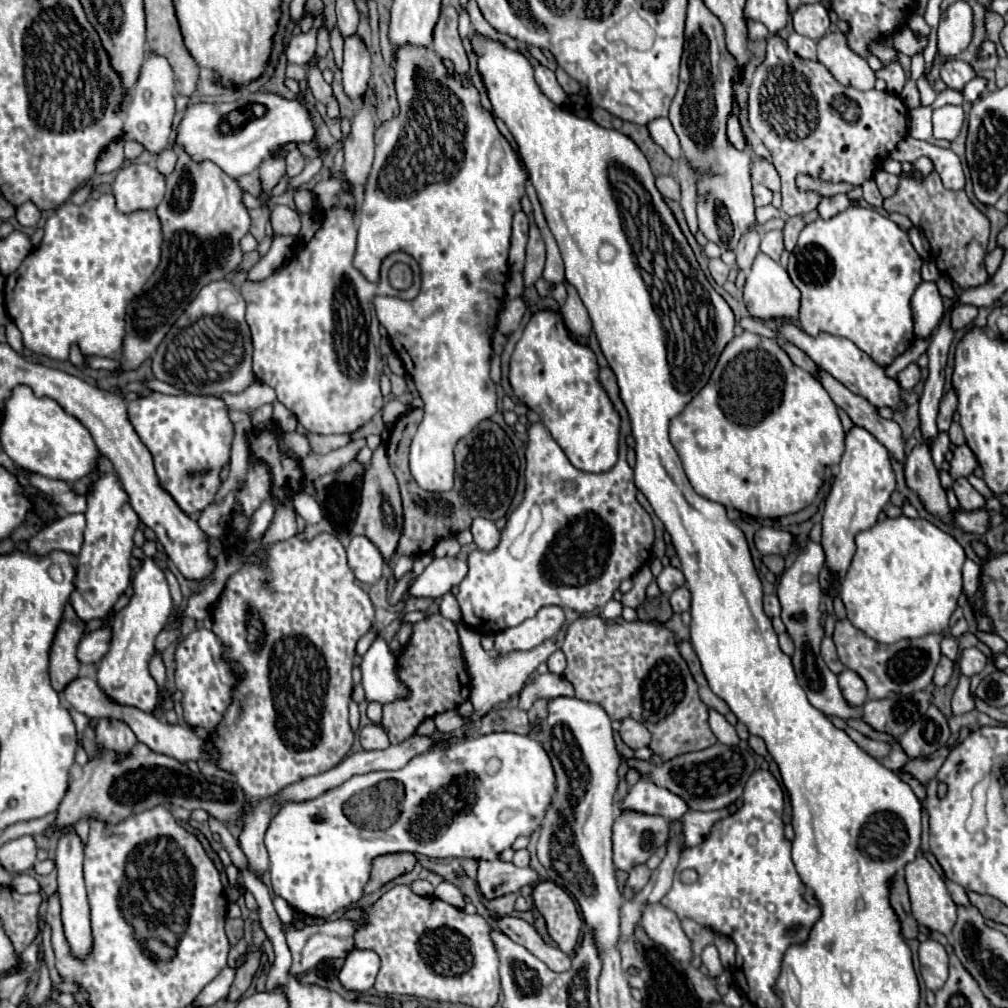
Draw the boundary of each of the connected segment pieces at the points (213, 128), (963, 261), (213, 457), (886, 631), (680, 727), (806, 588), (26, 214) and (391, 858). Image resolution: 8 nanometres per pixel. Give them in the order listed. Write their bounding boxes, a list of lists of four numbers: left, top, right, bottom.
[[175,94,315,178],[883,172,989,290],[127,392,233,514],[841,516,965,644],[561,616,717,762],[777,542,861,720],[17,202,41,228],[365,852,415,894]]

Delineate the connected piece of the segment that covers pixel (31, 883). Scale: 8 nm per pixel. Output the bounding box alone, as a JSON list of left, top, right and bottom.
[12,874,39,894]

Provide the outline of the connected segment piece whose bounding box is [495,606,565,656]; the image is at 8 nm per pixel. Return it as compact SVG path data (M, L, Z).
M545 606L537 612L537 616L525 620L515 628L507 628L495 634L495 650L499 656L505 656L511 650L531 650L539 646L543 640L553 638L565 622L563 608Z

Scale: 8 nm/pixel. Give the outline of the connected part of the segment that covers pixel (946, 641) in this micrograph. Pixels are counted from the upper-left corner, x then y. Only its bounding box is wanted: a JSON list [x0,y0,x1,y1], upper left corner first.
[941,636,959,660]

